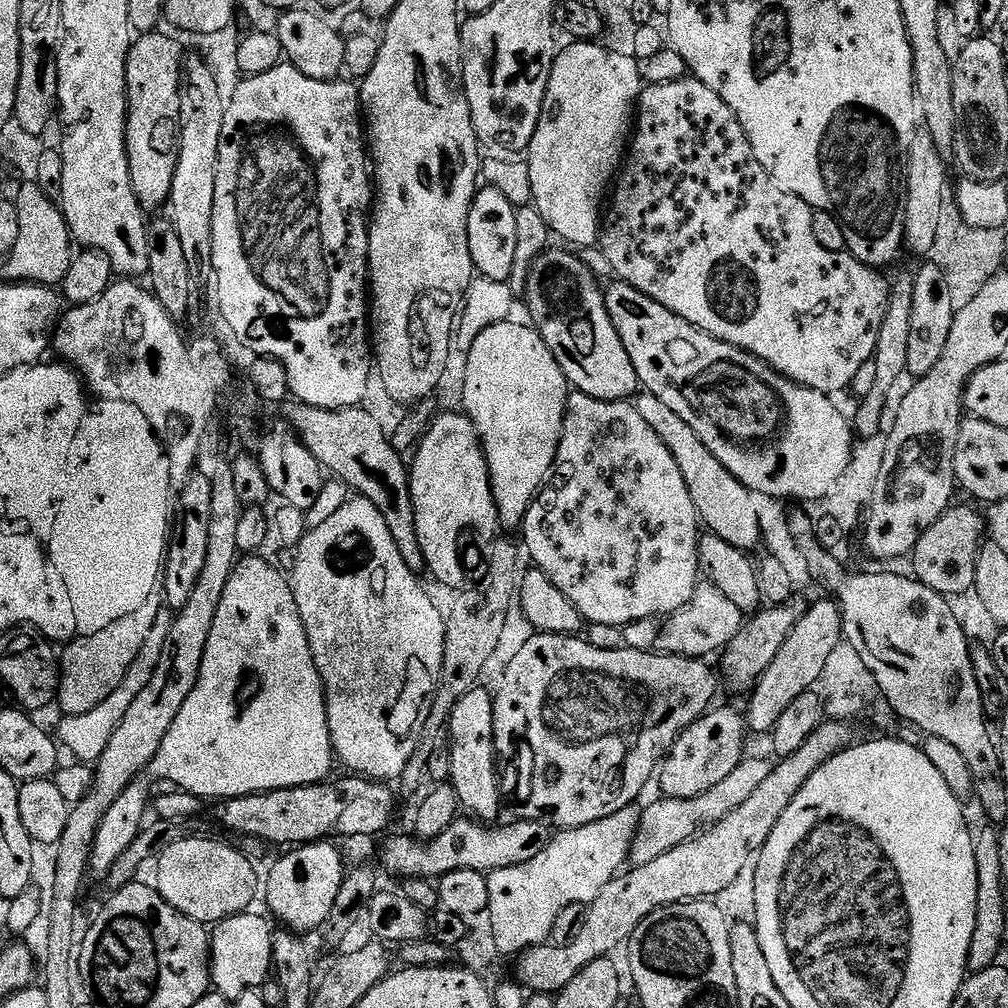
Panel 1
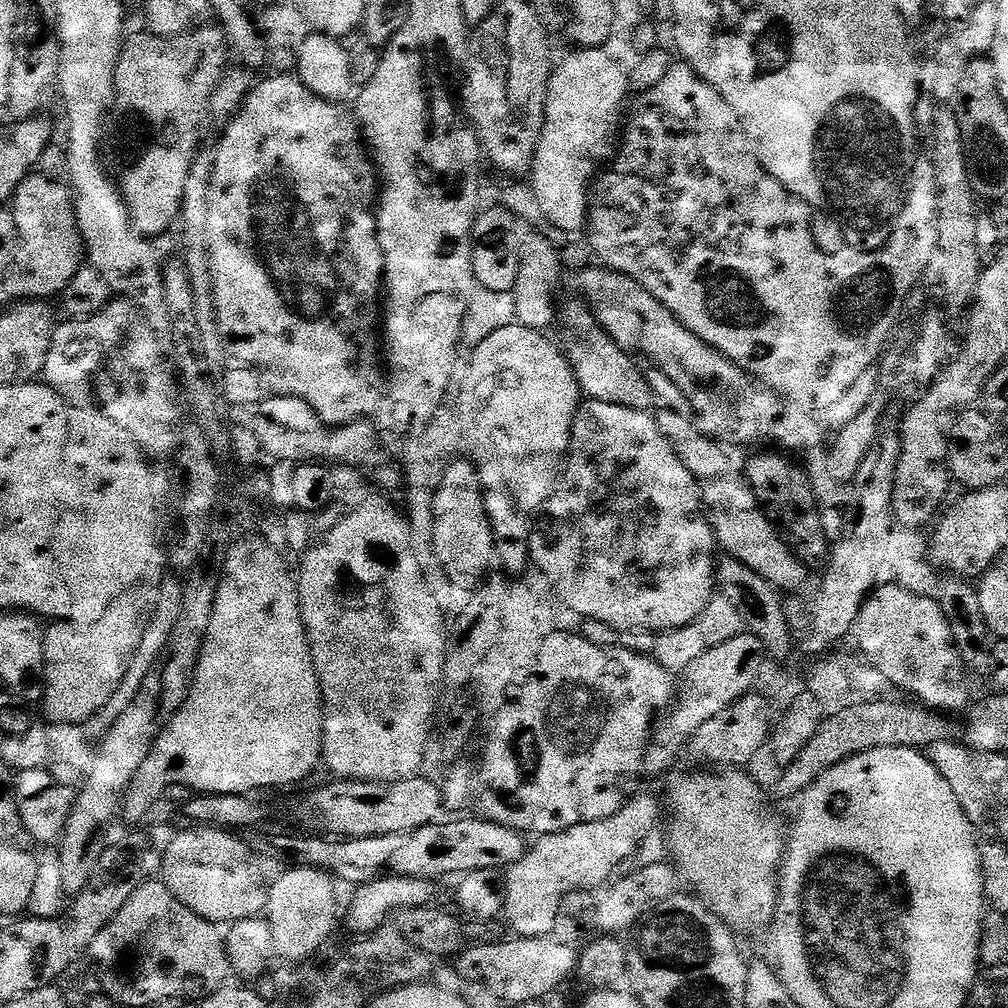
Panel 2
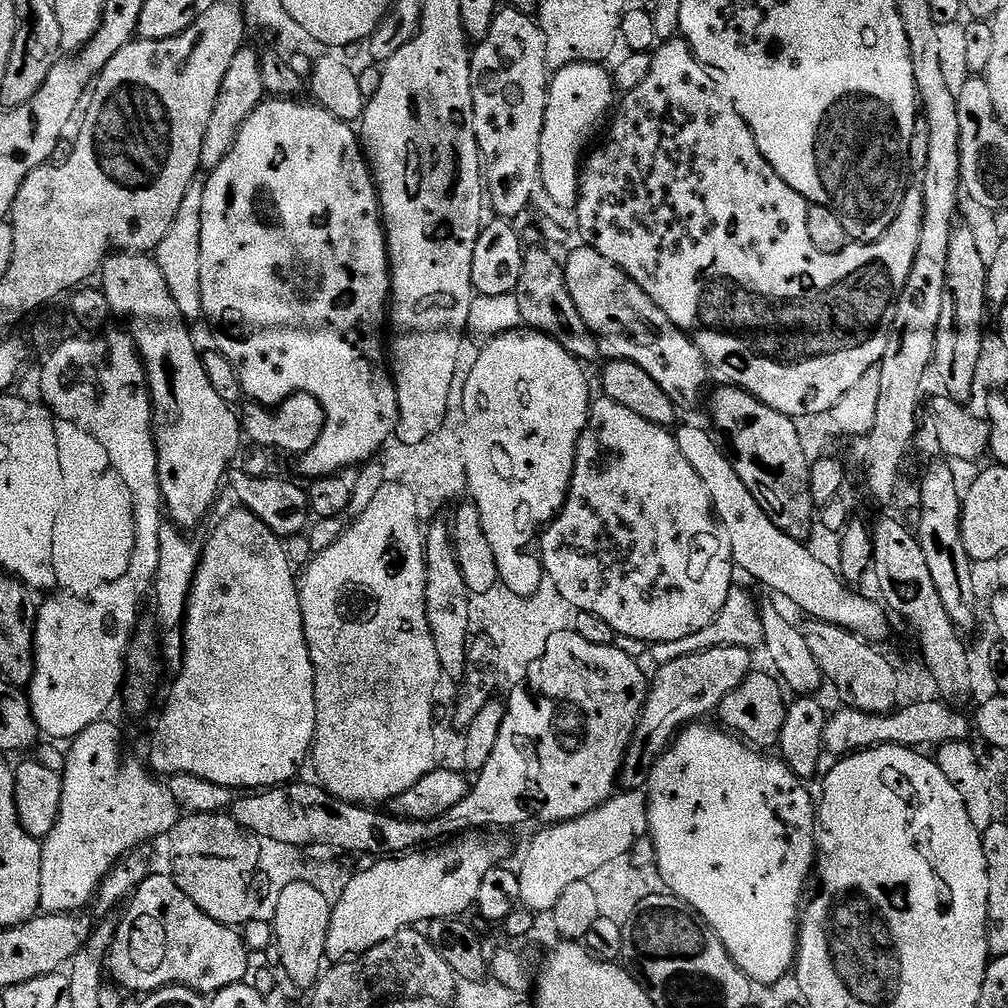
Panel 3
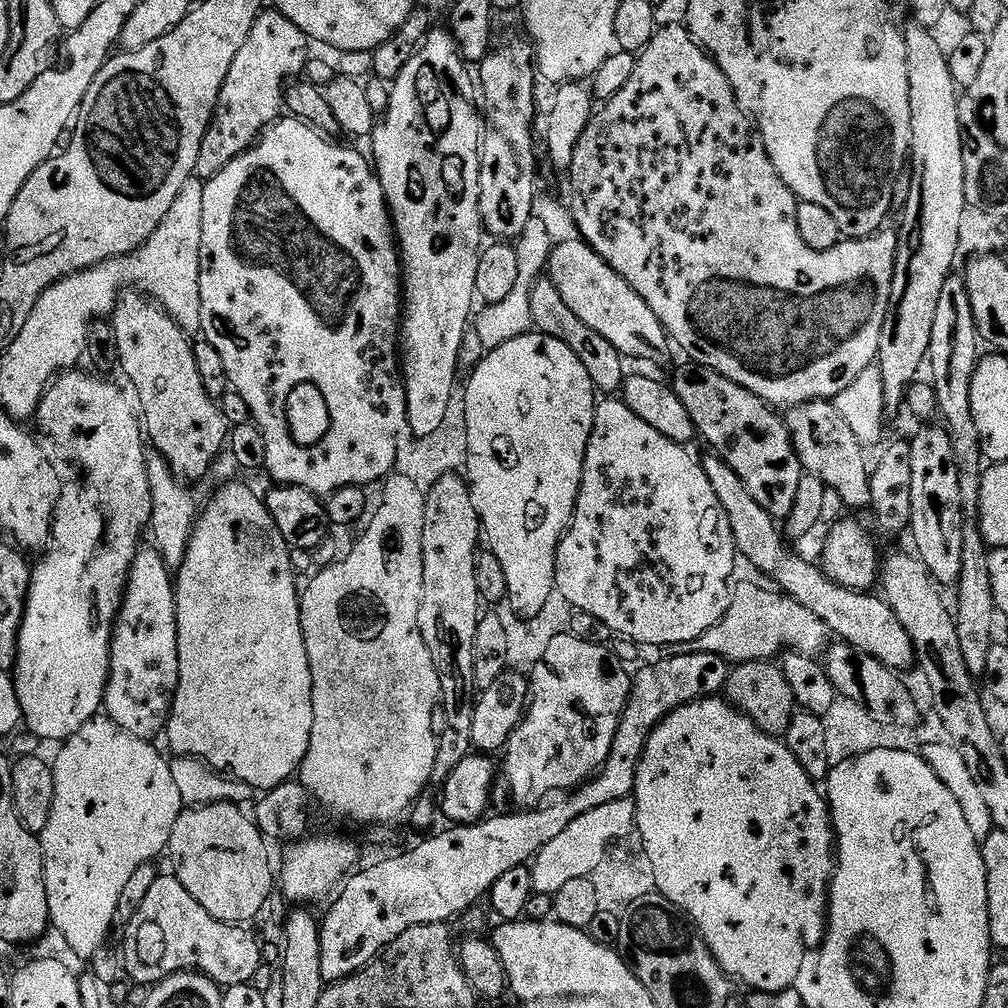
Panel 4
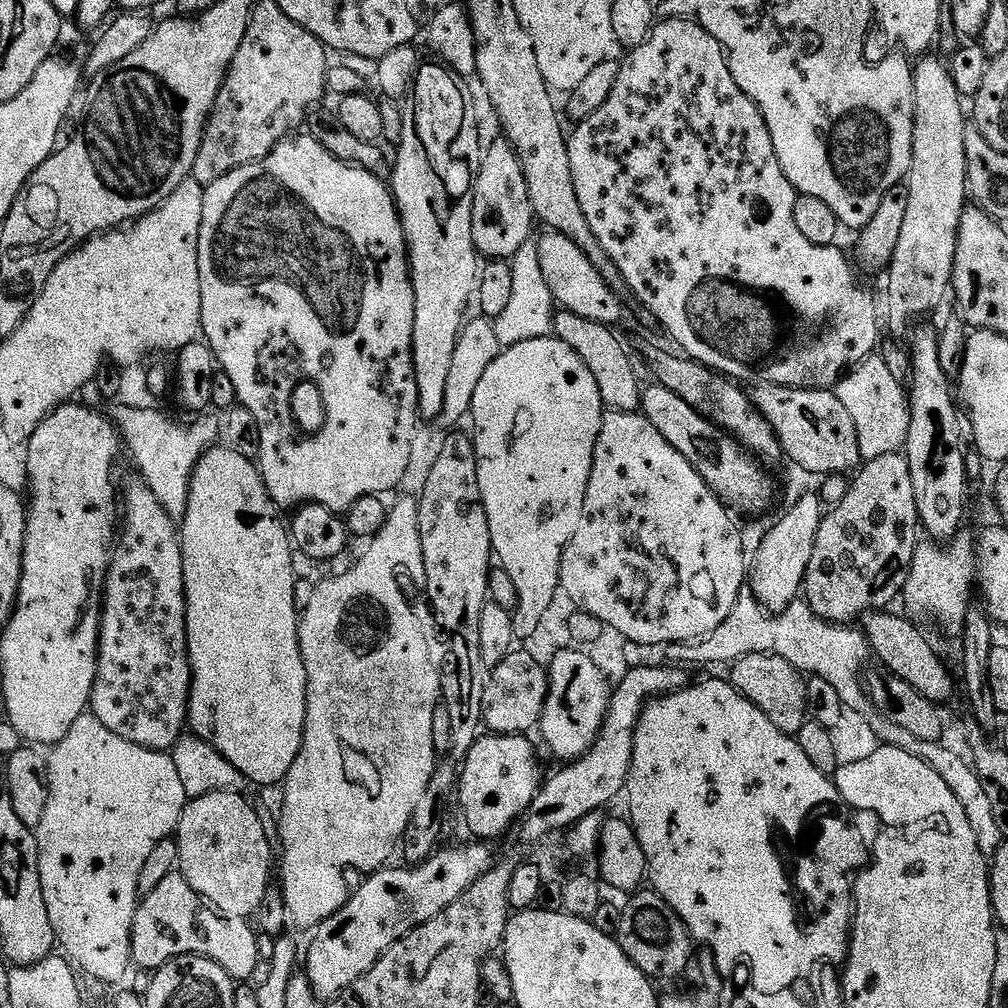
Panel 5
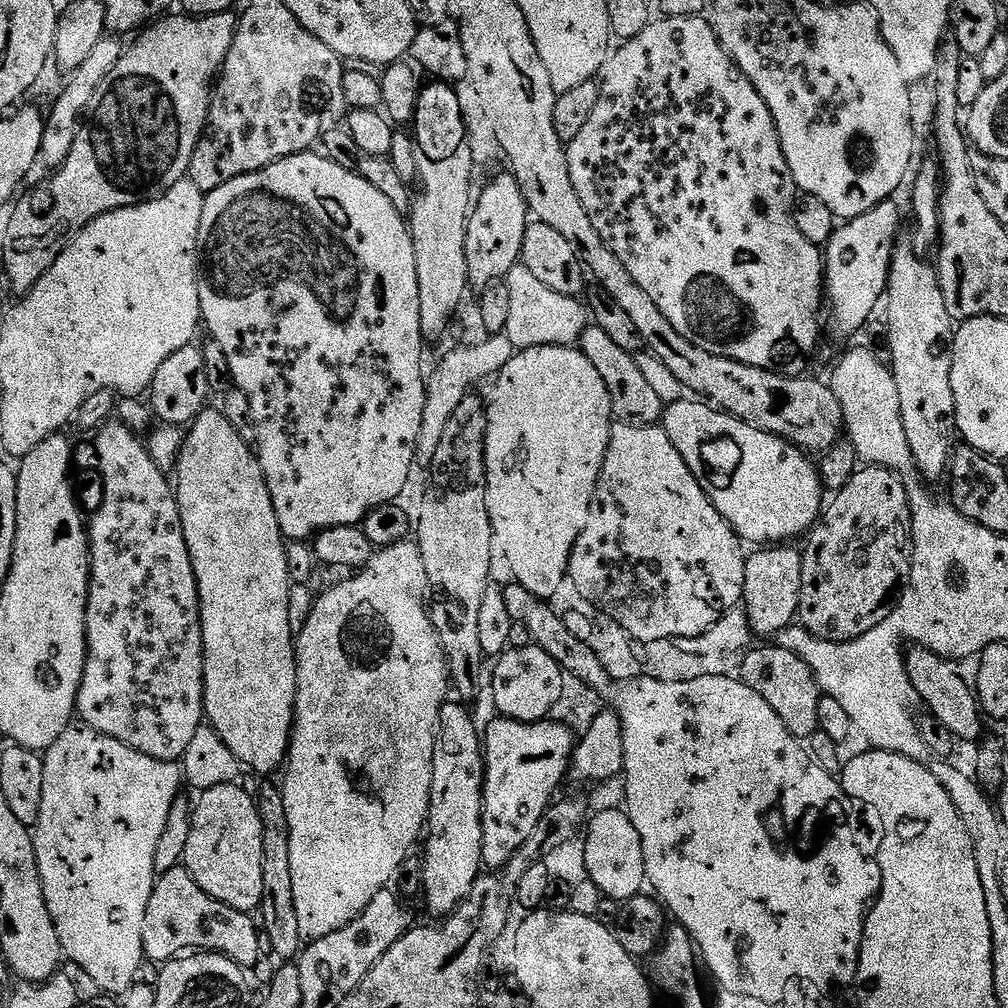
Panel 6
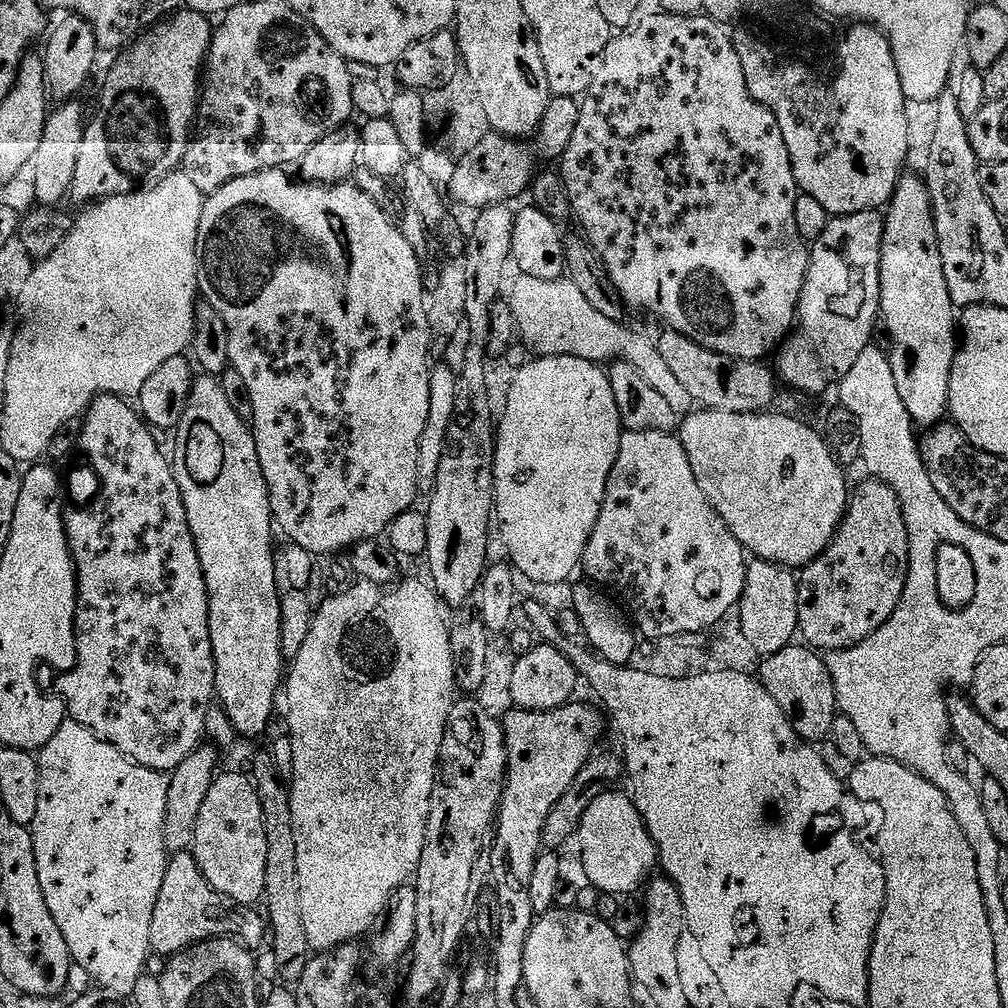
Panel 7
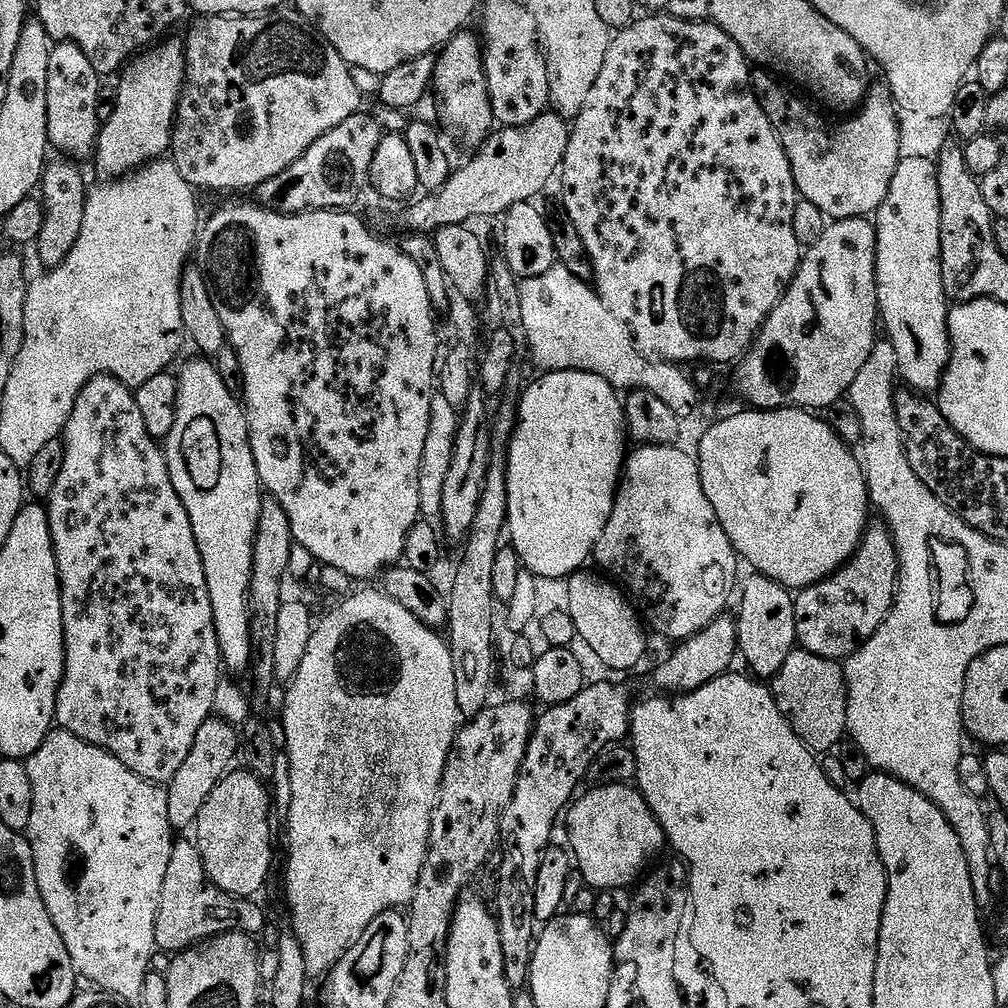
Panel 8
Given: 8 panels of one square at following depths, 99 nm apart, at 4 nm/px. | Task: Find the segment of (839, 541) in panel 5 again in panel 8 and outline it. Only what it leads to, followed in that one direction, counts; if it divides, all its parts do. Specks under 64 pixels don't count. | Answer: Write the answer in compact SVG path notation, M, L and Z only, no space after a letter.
M884 522L869 523L856 553L844 567L808 588L799 589L794 606L799 647L831 660L843 661L851 656L882 626L896 600L899 581L900 555L891 529Z

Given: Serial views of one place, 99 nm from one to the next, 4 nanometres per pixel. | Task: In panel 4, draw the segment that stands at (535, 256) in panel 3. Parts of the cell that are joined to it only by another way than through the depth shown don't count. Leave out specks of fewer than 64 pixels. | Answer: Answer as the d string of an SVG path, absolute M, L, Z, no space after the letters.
M541 278L532 285L530 318L535 331L550 338L558 338L558 342L566 342L566 346L574 350L574 354L578 355L578 360L586 367L586 374L590 376L599 393L614 394L623 387L626 379L626 371L624 372L622 366L623 356L614 346L610 346L610 342L606 342L606 338L602 338L602 334L598 334L598 330L590 330L590 326L586 326L586 322L582 322L582 318L578 318L578 314L574 314L574 310L570 310L566 302L562 302L562 294L558 294L558 286L554 286L552 280Z

